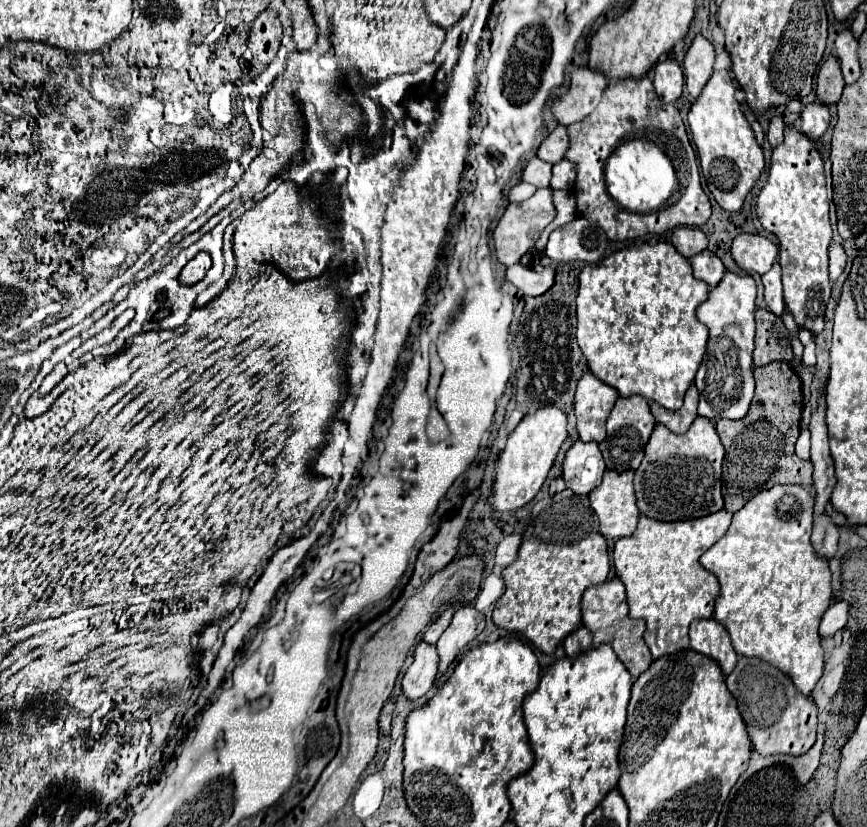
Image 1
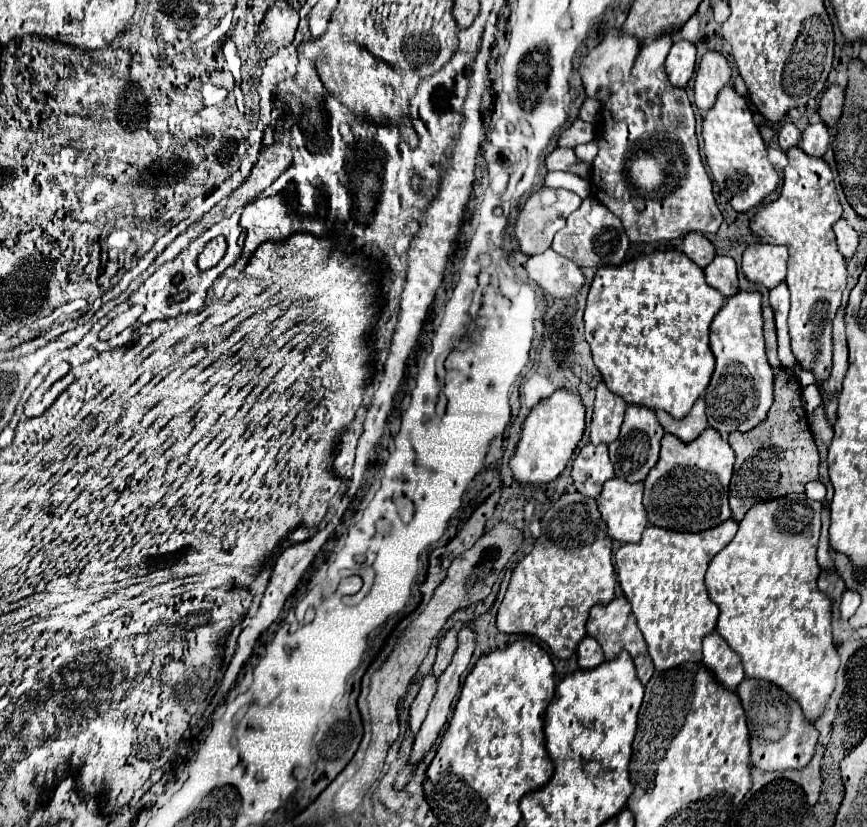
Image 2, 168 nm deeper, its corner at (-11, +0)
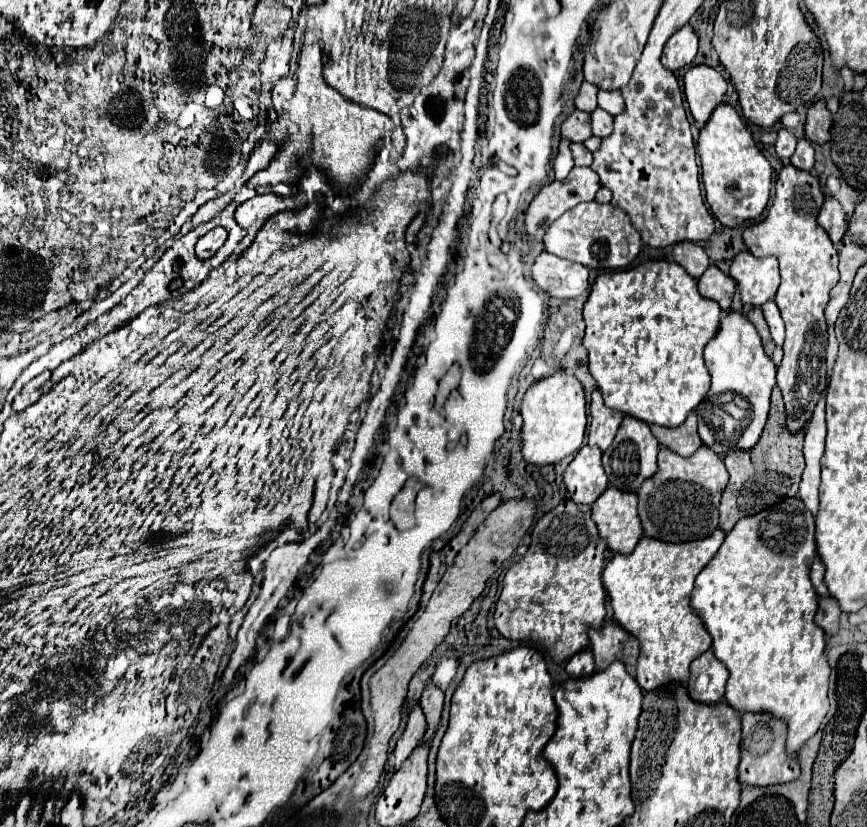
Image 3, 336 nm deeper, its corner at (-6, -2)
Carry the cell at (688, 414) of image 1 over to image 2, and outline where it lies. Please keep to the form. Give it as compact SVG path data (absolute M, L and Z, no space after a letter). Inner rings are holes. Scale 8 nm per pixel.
M698 398L696 404L692 406L692 410L682 420L674 420L668 412L662 412L662 410L656 410L656 416L658 416L658 422L662 424L662 428L666 432L678 436L682 442L692 442L708 426L704 410L706 410L704 398Z

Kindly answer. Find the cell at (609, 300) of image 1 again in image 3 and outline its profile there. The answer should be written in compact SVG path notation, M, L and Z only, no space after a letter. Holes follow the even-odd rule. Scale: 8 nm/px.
M655 260L601 274L585 302L583 318L587 324L583 346L589 352L589 372L603 394L605 406L647 424L675 428L683 424L689 412L705 398L711 378L703 362L703 348L719 330L721 308L717 302L699 294L697 280L677 262Z

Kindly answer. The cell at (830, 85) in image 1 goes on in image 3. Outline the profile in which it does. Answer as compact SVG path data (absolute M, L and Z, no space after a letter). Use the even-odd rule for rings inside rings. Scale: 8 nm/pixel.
M815 102L807 110L807 122L805 122L805 136L811 138L811 142L825 144L831 140L831 114L825 106L825 102Z

